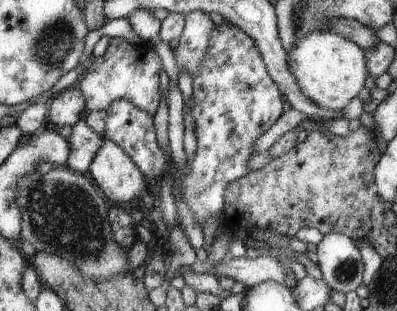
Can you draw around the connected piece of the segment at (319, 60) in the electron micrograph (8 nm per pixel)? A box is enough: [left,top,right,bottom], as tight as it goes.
[289,30,368,111]

